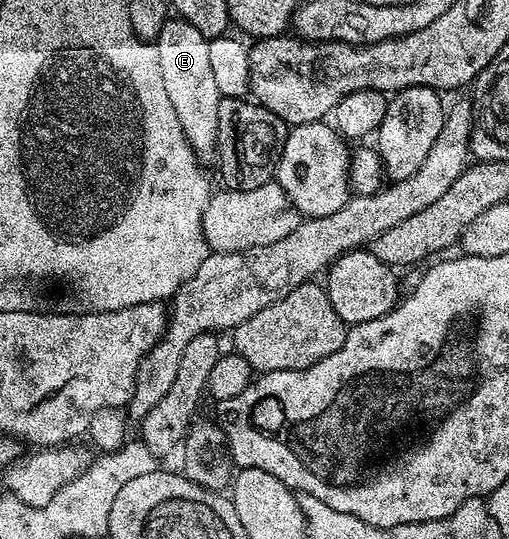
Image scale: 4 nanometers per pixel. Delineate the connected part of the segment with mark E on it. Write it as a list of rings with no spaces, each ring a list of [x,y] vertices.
[[[168,19],[156,44],[160,55],[160,79],[164,79],[164,91],[168,91],[168,99],[176,111],[176,119],[180,119],[180,127],[199,162],[213,162],[218,151],[218,108],[223,95],[216,87],[216,79],[212,75],[212,67],[208,60],[208,39],[200,35],[200,31],[192,27],[192,23],[181,19]]]

